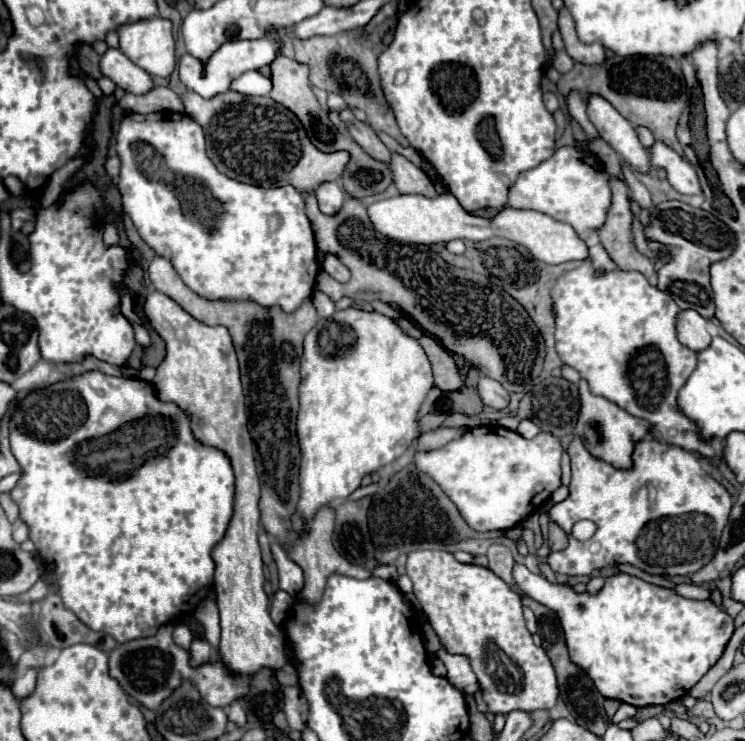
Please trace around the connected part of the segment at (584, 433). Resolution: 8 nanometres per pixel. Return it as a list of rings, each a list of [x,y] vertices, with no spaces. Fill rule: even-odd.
[[[584,379],[580,381],[580,401],[582,401],[582,407],[580,407],[580,421],[576,423],[576,433],[584,439],[586,449],[594,457],[608,461],[614,467],[632,467],[630,455],[632,455],[634,443],[640,441],[650,431],[650,425],[644,419],[630,417],[628,411],[624,411],[616,403],[608,401],[606,397],[594,395],[588,387],[588,381],[584,381]]]

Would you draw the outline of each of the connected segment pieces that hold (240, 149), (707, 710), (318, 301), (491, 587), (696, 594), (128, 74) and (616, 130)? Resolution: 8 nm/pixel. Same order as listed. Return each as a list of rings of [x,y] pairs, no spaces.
[[[236,91],[204,99],[198,93],[182,95],[186,115],[198,121],[206,133],[208,157],[228,177],[260,187],[290,183],[302,193],[314,191],[324,181],[338,181],[350,161],[348,151],[324,153],[312,145],[306,131],[296,125],[294,113],[270,97],[246,97]]]
[[[704,699],[696,701],[696,705],[694,705],[692,713],[694,713],[696,717],[704,717],[704,719],[712,719],[712,717],[714,717],[714,709],[712,709],[712,703],[710,703],[710,701],[704,701]]]
[[[324,293],[312,295],[312,303],[314,303],[318,315],[324,317],[324,319],[328,319],[328,317],[336,311],[336,309],[334,309],[334,301],[332,301],[328,295],[324,295]]]
[[[420,551],[410,553],[406,563],[406,573],[414,583],[414,595],[422,605],[422,611],[428,615],[428,621],[448,653],[466,655],[472,663],[472,669],[478,677],[484,701],[492,713],[510,713],[514,709],[536,711],[552,709],[558,701],[558,683],[554,667],[542,647],[536,647],[530,631],[526,629],[522,617],[520,595],[512,593],[508,585],[496,577],[490,569],[478,565],[462,565],[446,551]]]
[[[676,585],[674,591],[688,599],[708,599],[710,597],[708,589],[704,589],[702,585]]]
[[[108,49],[100,57],[100,67],[102,73],[108,79],[112,79],[118,87],[122,87],[126,93],[144,95],[150,89],[154,89],[152,77],[144,69],[134,65],[120,49]]]
[[[588,95],[586,113],[588,113],[588,119],[594,123],[594,127],[598,129],[600,137],[612,149],[616,149],[626,163],[630,163],[638,171],[648,171],[650,169],[648,151],[638,141],[638,135],[636,135],[634,127],[630,125],[630,121],[624,119],[612,107],[612,103],[608,103],[600,95]]]

